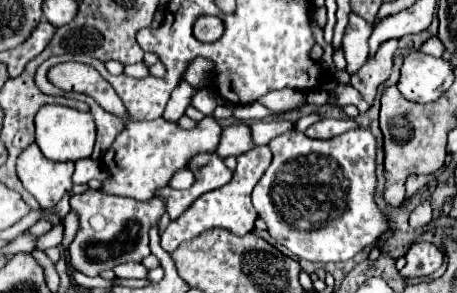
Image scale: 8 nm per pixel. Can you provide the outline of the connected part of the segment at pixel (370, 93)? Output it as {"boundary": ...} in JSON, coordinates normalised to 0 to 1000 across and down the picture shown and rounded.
{"boundary":[[[853,133],[827,164],[827,184],[796,225],[796,239],[788,239],[783,253],[775,253],[775,266],[766,273],[770,294],[792,321],[792,334],[814,355],[823,334],[823,307],[836,280],[845,280],[853,266],[853,239],[858,239],[858,198],[871,160],[869,133]]]}

